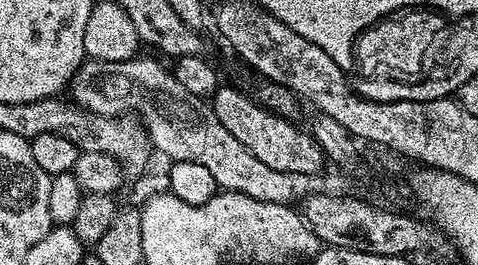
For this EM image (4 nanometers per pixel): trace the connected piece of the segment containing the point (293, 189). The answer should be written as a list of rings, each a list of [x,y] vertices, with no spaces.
[[[133,58],[128,61],[100,61],[87,59],[78,69],[72,81],[78,87],[77,103],[101,116],[125,116],[137,114],[150,134],[150,143],[155,153],[163,152],[171,161],[200,162],[212,170],[219,189],[239,192],[260,202],[293,205],[293,200],[323,191],[321,175],[305,176],[288,174],[264,166],[256,154],[244,150],[216,118],[213,107],[203,97],[188,94],[180,82],[176,82],[173,71],[161,68],[154,60]]]

